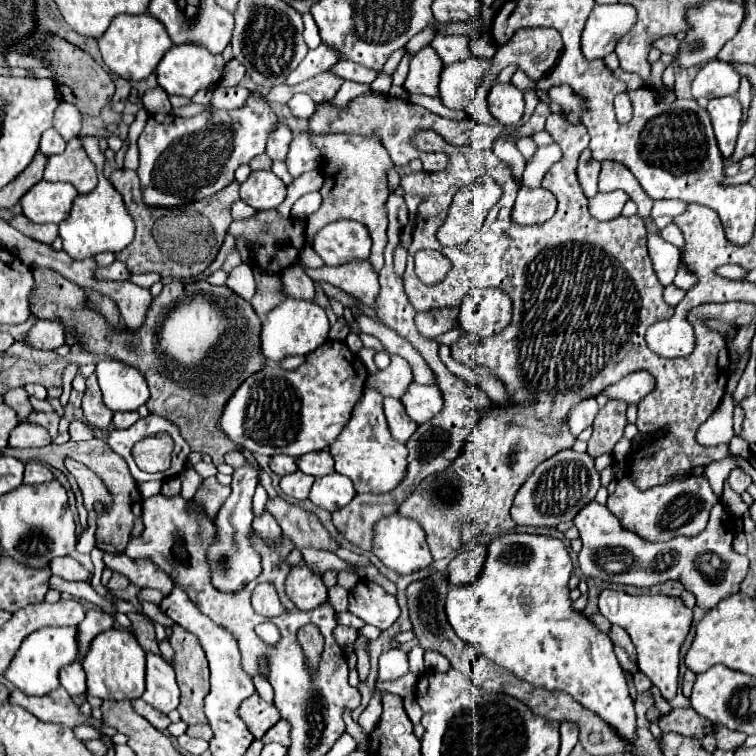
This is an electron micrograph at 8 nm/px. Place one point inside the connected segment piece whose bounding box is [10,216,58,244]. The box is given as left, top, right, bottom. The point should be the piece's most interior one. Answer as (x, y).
(46, 233)

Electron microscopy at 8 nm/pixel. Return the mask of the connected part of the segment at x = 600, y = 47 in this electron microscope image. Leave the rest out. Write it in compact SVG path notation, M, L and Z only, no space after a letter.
M596 4L582 32L582 54L588 60L610 54L618 40L636 24L636 8L632 4Z

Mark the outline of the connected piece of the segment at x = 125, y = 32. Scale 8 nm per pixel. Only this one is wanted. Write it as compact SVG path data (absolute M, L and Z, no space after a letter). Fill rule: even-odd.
M120 14L112 20L112 24L102 34L98 44L100 44L102 60L114 74L118 74L126 80L144 80L156 70L160 58L172 46L172 40L170 40L166 28L154 16L150 16L150 14L138 14L138 16Z

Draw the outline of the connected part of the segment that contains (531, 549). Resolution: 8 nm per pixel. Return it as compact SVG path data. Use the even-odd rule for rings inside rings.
M504 534L488 544L488 556L474 582L454 586L446 598L446 616L456 636L470 644L478 654L496 662L500 668L512 672L516 678L544 690L566 692L586 708L592 708L608 724L620 732L624 740L634 742L636 714L634 702L628 694L624 670L614 654L612 640L602 634L584 612L576 612L570 600L568 578L572 574L572 560L562 540L540 534Z

